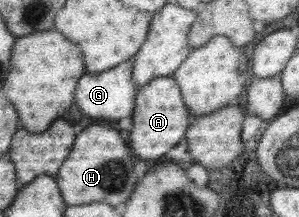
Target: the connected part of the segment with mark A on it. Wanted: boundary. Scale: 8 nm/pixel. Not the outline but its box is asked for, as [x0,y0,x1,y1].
[129,76,195,159]

